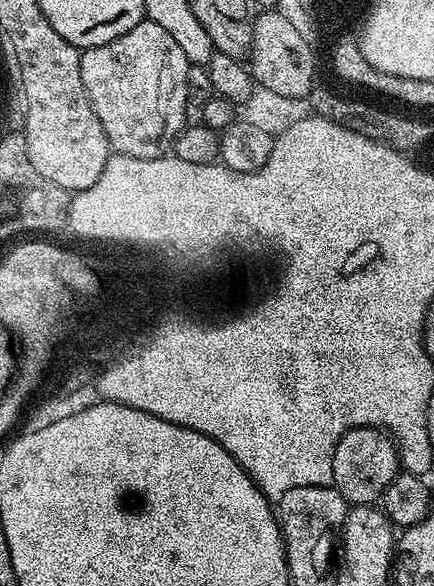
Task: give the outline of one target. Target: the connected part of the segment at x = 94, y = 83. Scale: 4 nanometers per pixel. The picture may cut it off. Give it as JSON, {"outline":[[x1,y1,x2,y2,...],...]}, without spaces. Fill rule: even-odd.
{"outline":[[148,19,141,21,127,35,111,39,103,47,86,49,81,54,81,74,87,99,103,127,109,140,109,148,114,154,131,155,135,159,155,159,166,156,178,133,185,128,185,109,190,108,187,95,187,71,190,63,187,55,179,48,179,43,159,27,159,23]]}

